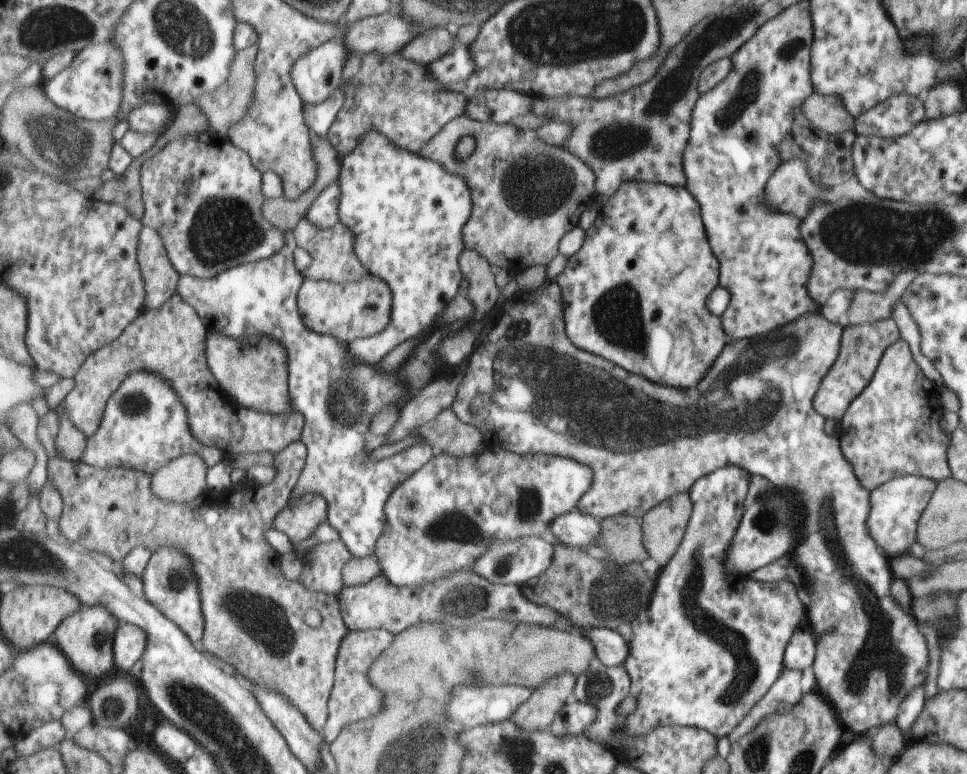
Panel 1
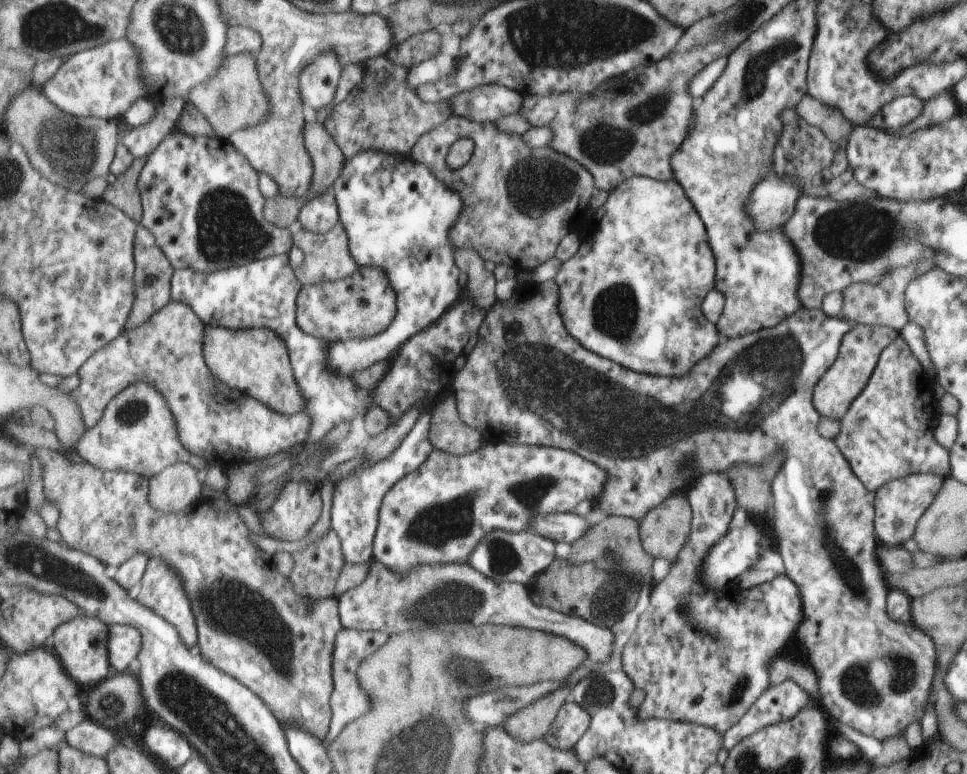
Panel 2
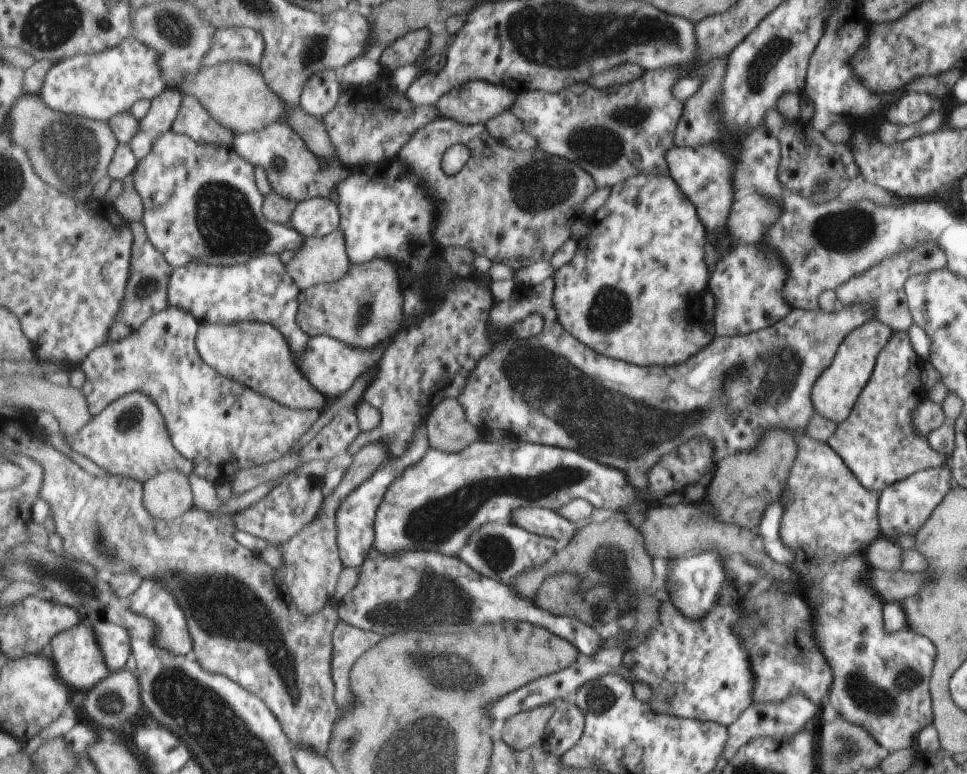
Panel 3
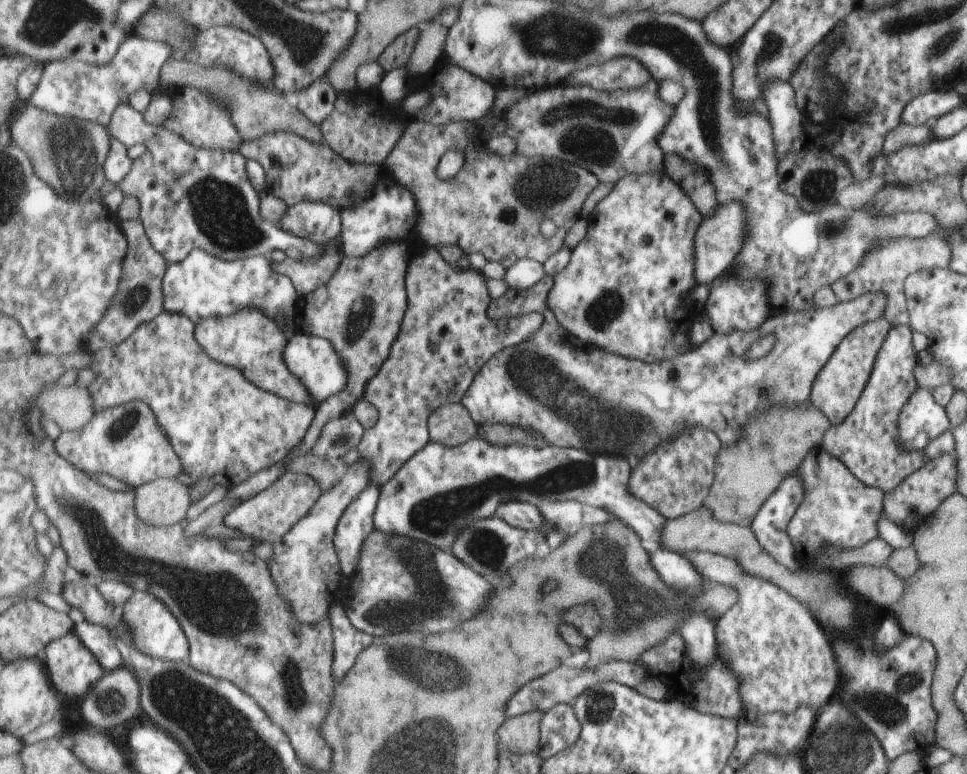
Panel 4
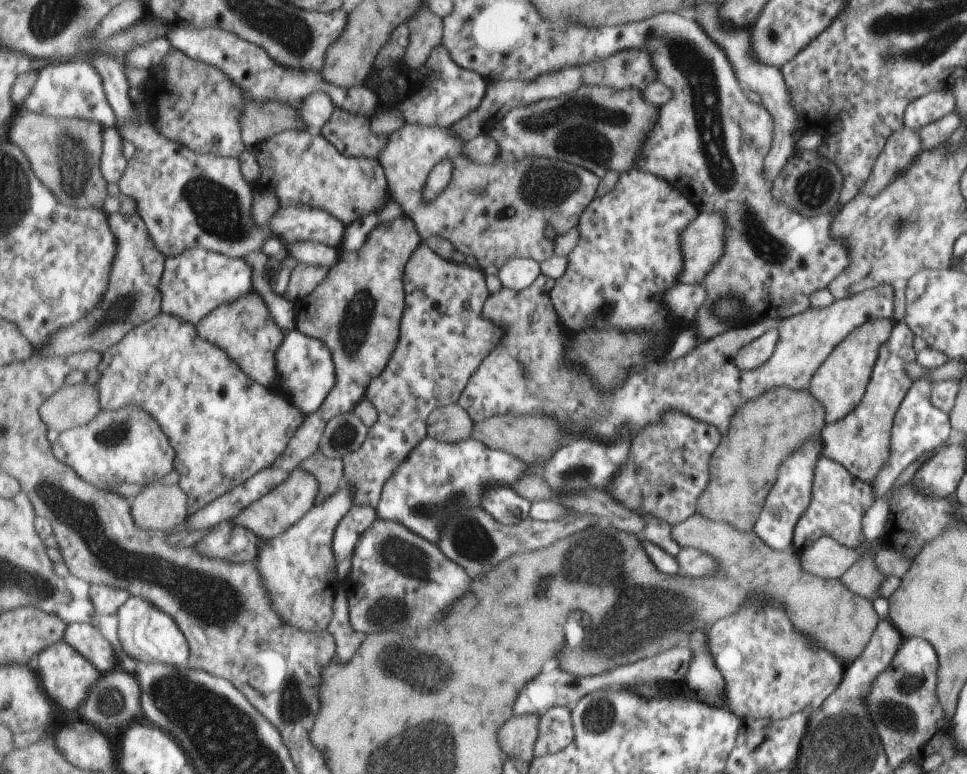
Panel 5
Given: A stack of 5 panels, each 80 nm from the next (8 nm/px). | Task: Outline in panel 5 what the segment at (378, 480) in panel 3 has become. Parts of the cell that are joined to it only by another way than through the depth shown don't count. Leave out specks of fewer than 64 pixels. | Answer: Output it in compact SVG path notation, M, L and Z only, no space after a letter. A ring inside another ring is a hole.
M353 505L339 523L332 544L336 569L341 579L353 574L354 552L359 539L378 518L376 508L370 505Z

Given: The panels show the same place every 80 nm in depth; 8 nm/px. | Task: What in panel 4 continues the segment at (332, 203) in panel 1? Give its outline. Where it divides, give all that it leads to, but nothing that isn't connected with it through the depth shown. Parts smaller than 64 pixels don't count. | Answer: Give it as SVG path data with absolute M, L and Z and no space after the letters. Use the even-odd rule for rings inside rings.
M301 200L289 206L279 226L298 237L325 245L340 239L342 213L327 203Z

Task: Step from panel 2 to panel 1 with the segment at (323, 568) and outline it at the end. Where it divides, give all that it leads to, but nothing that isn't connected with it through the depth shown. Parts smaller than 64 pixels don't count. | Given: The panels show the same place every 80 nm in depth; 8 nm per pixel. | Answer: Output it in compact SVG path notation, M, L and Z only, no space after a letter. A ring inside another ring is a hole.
M342 539L323 542L314 550L302 559L303 568L298 581L313 592L339 596L345 588L345 566L353 558L351 550Z

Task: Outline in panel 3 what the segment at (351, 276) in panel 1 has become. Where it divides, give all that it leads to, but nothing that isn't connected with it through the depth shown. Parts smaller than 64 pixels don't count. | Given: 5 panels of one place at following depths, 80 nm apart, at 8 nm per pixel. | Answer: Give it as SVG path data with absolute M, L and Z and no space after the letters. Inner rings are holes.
M341 228L320 239L305 238L304 247L296 254L296 257L293 257L291 262L283 264L287 274L293 278L293 282L297 283L299 289L304 291L317 285L335 282L350 271L353 264L347 252L346 234Z

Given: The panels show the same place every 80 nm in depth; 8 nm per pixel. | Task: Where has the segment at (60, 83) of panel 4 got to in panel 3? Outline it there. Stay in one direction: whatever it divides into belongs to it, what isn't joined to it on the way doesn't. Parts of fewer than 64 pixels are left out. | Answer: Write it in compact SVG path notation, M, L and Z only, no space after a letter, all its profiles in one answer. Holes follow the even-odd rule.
M133 34L111 50L97 54L77 55L59 61L46 73L47 76L38 95L49 108L64 112L66 116L87 117L106 123L122 112L131 111L136 102L143 99L152 101L168 88L162 73L159 52L153 50L152 46L137 41Z

